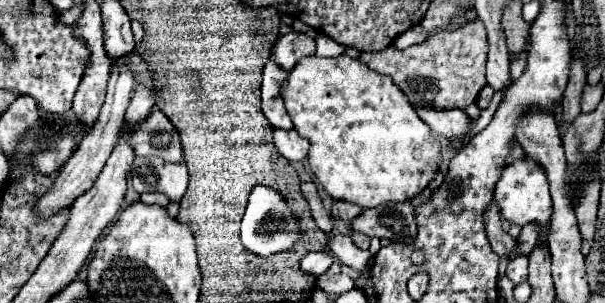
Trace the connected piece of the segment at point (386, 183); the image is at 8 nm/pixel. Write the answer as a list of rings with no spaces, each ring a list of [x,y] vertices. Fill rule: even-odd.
[[[339,55],[335,59],[309,57],[301,59],[281,91],[287,113],[299,135],[311,143],[309,165],[323,189],[335,201],[355,203],[363,209],[373,209],[387,203],[405,203],[419,195],[441,171],[441,141],[431,133],[427,123],[415,113],[415,107],[405,99],[389,77],[371,71],[361,59]]]

